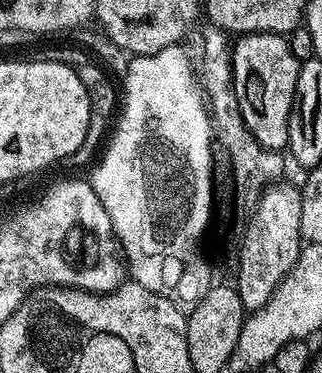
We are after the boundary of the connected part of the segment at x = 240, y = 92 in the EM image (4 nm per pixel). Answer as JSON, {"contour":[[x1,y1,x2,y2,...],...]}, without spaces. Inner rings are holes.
{"contour":[[255,31,242,33,233,40,230,53,230,72,234,82,234,96,242,114,242,125,250,131,250,136,267,151,281,152,289,144,288,125,290,110,294,104,296,81,300,62,293,56,287,43,287,36,274,35,271,31]]}

